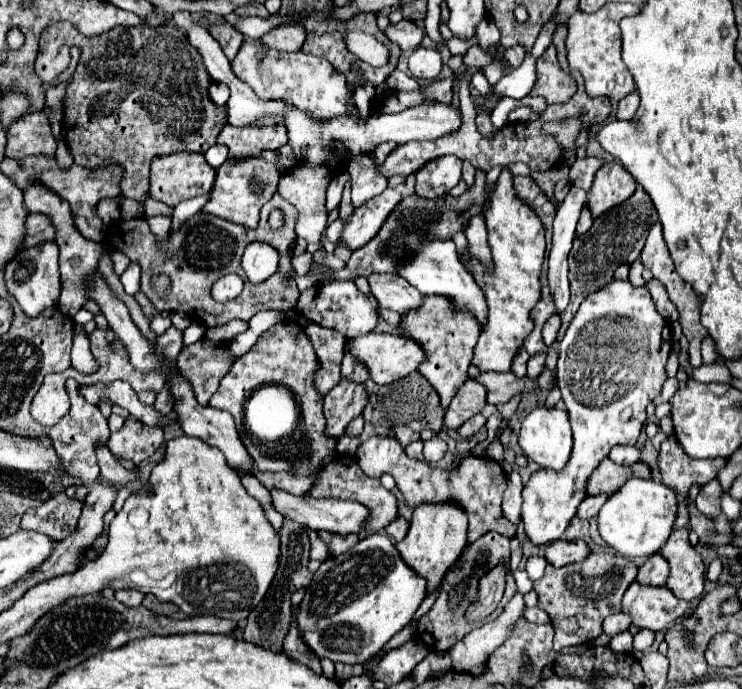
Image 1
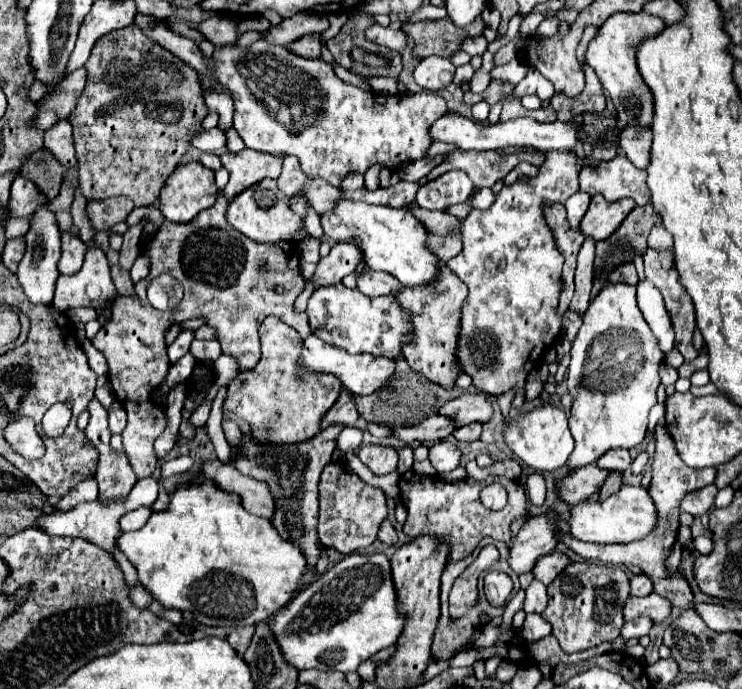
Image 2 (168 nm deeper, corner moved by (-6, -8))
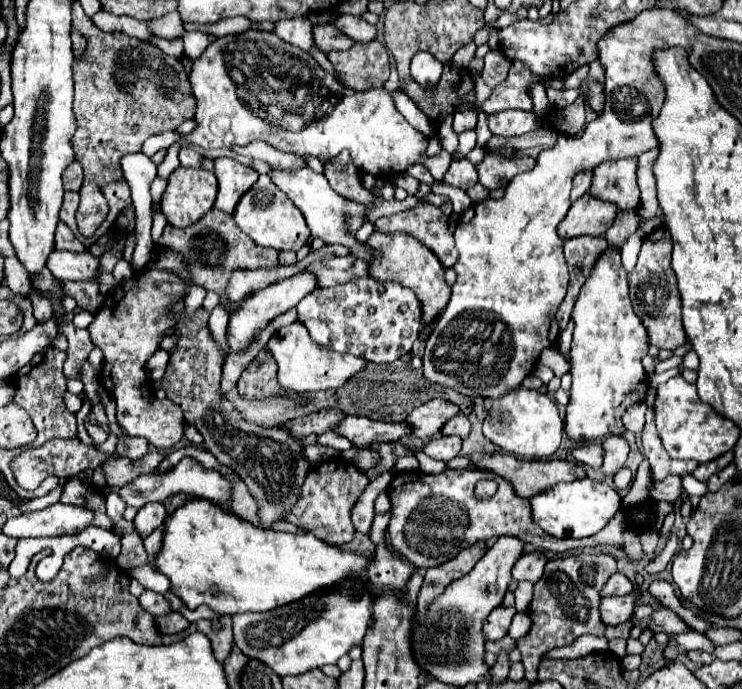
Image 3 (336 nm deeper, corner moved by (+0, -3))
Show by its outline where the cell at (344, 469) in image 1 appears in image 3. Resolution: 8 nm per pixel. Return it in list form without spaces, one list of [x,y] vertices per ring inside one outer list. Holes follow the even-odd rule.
[[[331,460],[323,462],[321,466],[313,466],[305,478],[305,484],[301,486],[301,500],[287,516],[287,522],[293,522],[299,528],[307,528],[311,534],[333,546],[347,544],[355,536],[351,510],[361,492],[367,488],[367,484],[369,484],[367,474],[361,472],[349,460]]]

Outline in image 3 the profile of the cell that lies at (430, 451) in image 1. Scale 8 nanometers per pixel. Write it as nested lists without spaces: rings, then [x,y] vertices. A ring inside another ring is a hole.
[[[439,436],[439,438],[431,438],[425,446],[423,452],[435,460],[443,460],[449,462],[453,460],[461,450],[461,438],[459,436]]]

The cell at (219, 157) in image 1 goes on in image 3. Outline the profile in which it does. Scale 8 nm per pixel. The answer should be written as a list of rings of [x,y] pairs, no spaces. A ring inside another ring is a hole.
[[[181,148],[179,150],[179,160],[181,160],[181,166],[191,166],[191,168],[199,168],[205,160],[205,156],[193,148]]]

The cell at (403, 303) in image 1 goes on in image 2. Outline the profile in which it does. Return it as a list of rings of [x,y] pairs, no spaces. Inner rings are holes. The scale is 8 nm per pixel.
[[[363,269],[357,275],[357,289],[367,297],[379,297],[379,295],[397,295],[397,291],[401,291],[403,285],[389,273]]]

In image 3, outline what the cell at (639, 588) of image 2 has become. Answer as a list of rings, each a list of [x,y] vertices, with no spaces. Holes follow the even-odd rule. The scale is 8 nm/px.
[[[613,574],[609,578],[609,582],[603,586],[601,596],[613,596],[613,594],[625,596],[629,592],[633,592],[633,582],[627,576],[623,576],[623,574]]]

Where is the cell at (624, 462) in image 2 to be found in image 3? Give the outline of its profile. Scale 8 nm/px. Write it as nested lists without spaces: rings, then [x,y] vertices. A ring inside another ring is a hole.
[[[587,442],[587,444],[583,444],[583,448],[577,446],[571,454],[577,462],[583,462],[583,464],[593,466],[593,468],[599,468],[603,462],[603,456],[605,456],[603,446],[599,442]]]

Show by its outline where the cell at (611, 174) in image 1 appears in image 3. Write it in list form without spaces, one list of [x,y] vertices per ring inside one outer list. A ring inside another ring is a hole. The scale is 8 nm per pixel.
[[[591,194],[581,196],[567,212],[567,216],[559,224],[559,236],[605,236],[607,228],[613,224],[617,216],[617,206],[611,202],[593,198]]]

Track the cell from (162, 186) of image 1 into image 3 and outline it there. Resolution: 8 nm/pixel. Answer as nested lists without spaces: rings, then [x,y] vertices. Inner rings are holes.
[[[179,166],[171,176],[161,198],[161,212],[167,222],[187,228],[213,208],[217,196],[217,178],[205,168]]]

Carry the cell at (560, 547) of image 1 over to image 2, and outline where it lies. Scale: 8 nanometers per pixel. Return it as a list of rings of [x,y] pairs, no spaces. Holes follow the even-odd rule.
[[[553,551],[553,553],[541,557],[541,559],[537,561],[537,565],[533,567],[531,573],[533,573],[533,577],[539,579],[541,583],[549,585],[549,583],[563,571],[563,567],[565,567],[567,563],[569,563],[567,555],[563,555],[561,551]]]

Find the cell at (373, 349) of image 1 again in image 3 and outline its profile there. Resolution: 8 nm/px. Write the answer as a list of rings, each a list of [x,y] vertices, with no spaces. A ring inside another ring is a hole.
[[[293,322],[289,326],[279,328],[275,336],[271,336],[271,340],[267,342],[267,348],[277,360],[279,382],[285,384],[283,388],[291,388],[295,392],[317,392],[317,390],[341,388],[349,378],[353,378],[353,374],[359,374],[367,366],[363,358],[357,358],[353,354],[337,354],[313,342],[313,338],[309,336],[309,332],[301,322]]]

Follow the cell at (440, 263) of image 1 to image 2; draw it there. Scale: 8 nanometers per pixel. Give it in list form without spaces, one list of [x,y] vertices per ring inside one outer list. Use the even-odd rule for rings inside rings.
[[[339,199],[335,207],[321,215],[323,231],[335,243],[355,241],[361,249],[363,263],[369,269],[391,273],[405,287],[417,287],[435,281],[439,275],[439,259],[427,249],[427,233],[423,225],[405,209],[395,209],[387,205],[369,205],[353,199]]]

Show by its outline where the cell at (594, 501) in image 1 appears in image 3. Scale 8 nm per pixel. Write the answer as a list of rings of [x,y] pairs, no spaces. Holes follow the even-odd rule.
[[[609,436],[603,440],[603,448],[605,448],[605,460],[603,460],[601,470],[605,476],[613,476],[617,470],[623,468],[625,460],[627,460],[629,446],[627,446],[625,438]]]

